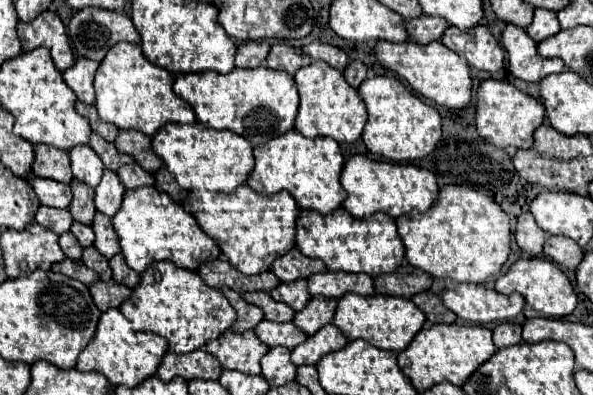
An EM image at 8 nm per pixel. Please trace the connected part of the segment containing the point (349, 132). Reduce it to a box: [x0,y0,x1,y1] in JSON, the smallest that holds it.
[295,61,369,143]

